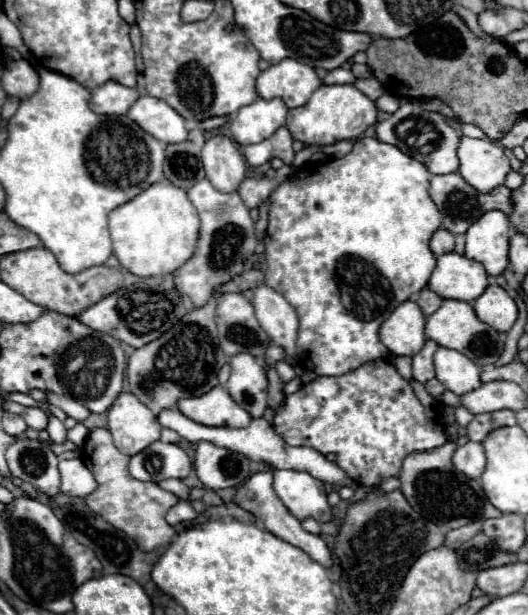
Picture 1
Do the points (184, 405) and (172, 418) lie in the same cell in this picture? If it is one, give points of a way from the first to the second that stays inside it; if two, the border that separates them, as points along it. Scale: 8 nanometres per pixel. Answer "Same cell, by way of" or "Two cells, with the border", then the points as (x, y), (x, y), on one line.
Two cells, with the border (177, 408), (188, 419), (208, 427), (241, 429), (247, 427), (253, 418)

